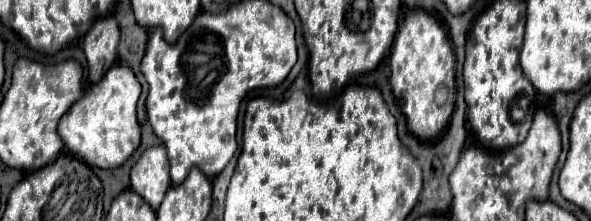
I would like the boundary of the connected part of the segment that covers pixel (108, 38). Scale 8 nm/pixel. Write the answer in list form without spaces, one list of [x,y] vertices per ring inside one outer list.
[[[113,17],[97,19],[83,39],[83,51],[87,57],[89,79],[93,83],[101,81],[105,71],[117,61],[117,43],[119,43],[119,25]]]

